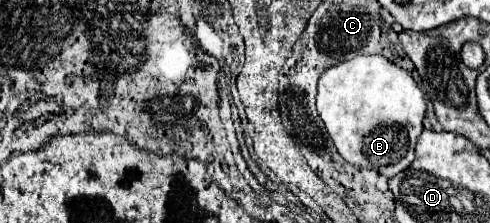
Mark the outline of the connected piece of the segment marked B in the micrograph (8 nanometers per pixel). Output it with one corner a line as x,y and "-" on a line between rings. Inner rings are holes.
358,55
350,61
342,61
330,69
326,69
318,81
316,95
318,113
326,125
330,139
334,141
336,151
354,167
374,169
380,175
392,179
402,173
414,161
414,145
416,137
422,133
422,119
426,111
424,95
412,75
388,61
382,55

